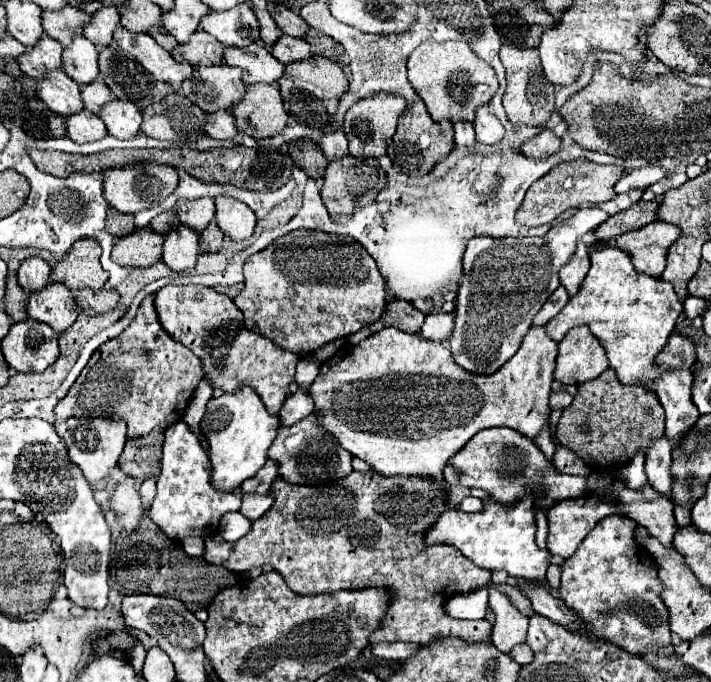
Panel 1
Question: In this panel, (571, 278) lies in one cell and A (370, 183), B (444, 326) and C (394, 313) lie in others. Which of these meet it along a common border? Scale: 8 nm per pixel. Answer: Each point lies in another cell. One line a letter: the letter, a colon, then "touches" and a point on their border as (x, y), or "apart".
A: apart
B: apart
C: apart

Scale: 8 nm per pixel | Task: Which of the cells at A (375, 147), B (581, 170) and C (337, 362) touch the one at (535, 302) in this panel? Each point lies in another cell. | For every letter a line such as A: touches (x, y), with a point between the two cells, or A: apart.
A: apart
B: touches (587, 205)
C: touches (487, 374)

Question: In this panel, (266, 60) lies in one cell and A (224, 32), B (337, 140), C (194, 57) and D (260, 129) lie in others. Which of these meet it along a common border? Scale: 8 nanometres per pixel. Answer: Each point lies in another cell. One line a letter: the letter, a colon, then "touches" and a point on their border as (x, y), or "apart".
A: touches (241, 46)
B: apart
C: touches (221, 55)
D: touches (261, 83)

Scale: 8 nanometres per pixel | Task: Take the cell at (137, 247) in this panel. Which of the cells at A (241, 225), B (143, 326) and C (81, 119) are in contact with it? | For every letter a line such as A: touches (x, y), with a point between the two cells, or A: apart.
A: apart
B: apart
C: apart

